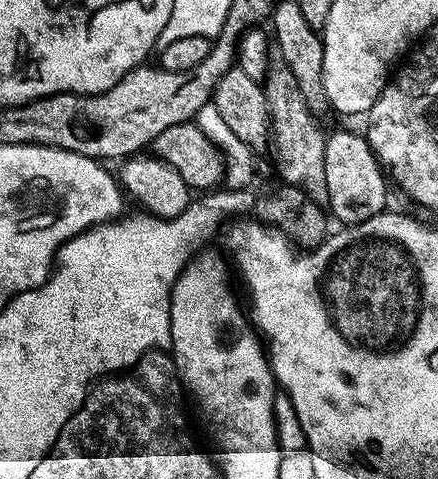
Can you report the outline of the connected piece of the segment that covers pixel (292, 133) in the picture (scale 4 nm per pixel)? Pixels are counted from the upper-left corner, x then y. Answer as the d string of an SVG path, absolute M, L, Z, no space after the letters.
M285 63L275 64L266 75L264 88L268 111L270 112L272 149L274 145L274 153L278 156L278 173L282 176L279 178L287 185L295 185L303 189L313 201L328 202L328 183L324 173L324 151L326 150L327 134L322 133L321 127L318 126L319 118L311 113L308 103L304 103L304 94L300 92L300 83L296 83L296 75L292 75L292 71Z

